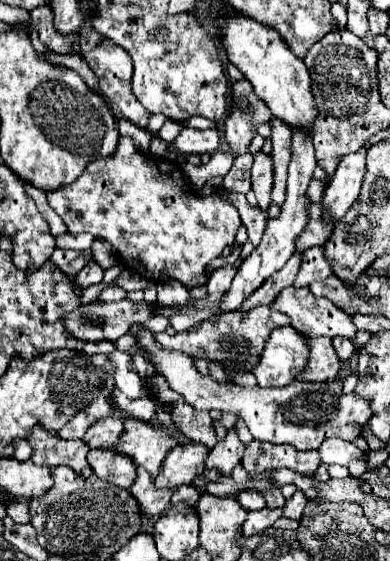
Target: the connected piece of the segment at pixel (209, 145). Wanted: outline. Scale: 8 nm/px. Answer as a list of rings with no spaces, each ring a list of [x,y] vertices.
[[[183,128],[179,136],[171,142],[181,154],[213,154],[219,148],[219,132],[217,130],[193,130]]]

